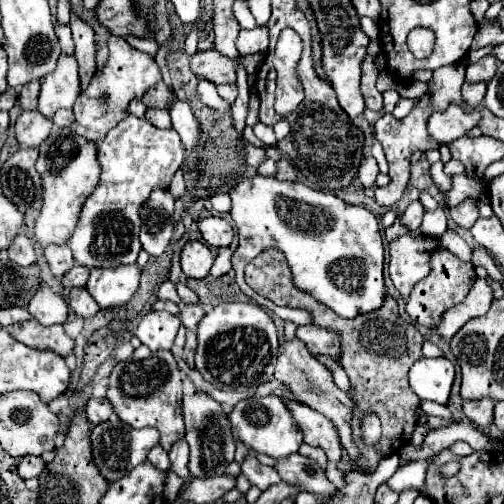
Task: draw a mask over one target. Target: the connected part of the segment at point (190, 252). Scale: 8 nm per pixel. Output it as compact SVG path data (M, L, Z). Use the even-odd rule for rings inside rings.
M189 240L181 250L181 268L189 278L205 278L213 262L213 252L199 240Z

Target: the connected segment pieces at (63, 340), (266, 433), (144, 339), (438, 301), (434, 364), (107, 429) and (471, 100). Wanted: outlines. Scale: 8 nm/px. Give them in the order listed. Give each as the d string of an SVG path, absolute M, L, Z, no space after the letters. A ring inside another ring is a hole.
M27 320L7 328L11 336L33 348L49 348L59 356L67 356L73 350L73 340L65 334L61 324L41 326L37 320Z
M279 396L241 400L229 414L229 424L235 440L243 442L251 452L261 452L275 460L295 454L303 442L301 430L293 424L293 418L287 414L287 408Z
M151 310L141 318L141 322L135 330L135 336L149 350L169 350L177 336L179 324L181 324L181 320L169 312Z
M435 250L433 256L431 256L431 260L429 260L429 264L431 264L429 276L423 278L423 280L419 280L413 286L413 292L407 298L407 314L411 316L413 322L433 328L439 322L441 314L447 308L451 308L451 306L459 304L461 300L465 300L469 288L473 286L475 270L473 270L473 264L471 262L459 260L449 250Z
M419 358L409 370L409 386L421 400L447 404L453 376L455 368L447 358Z
M115 414L103 422L91 428L91 452L93 452L93 464L97 466L97 470L101 472L101 476L107 482L115 482L119 478L123 478L125 474L129 474L133 470L133 466L145 462L149 450L153 446L159 444L159 432L155 428L129 428L127 424L123 424Z
M465 82L465 84L463 84L463 98L465 98L467 104L477 106L479 102L483 102L485 90L487 90L487 84L485 84L485 82L479 82L479 84L477 84L477 82L473 82L473 84Z

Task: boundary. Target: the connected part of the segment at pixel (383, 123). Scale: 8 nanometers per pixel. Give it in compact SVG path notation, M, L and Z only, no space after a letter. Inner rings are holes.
M421 96L419 104L411 110L409 116L397 120L393 114L385 114L381 116L377 122L375 122L375 138L381 142L383 150L385 150L385 156L387 156L387 162L389 162L389 176L391 176L391 184L385 186L385 188L377 188L375 190L375 200L377 204L385 206L385 208L391 208L403 194L403 190L407 188L407 182L411 175L411 152L415 150L421 150L421 152L427 152L427 150L433 150L433 148L439 148L439 142L435 142L429 134L427 134L427 120L433 112L429 110L429 96Z

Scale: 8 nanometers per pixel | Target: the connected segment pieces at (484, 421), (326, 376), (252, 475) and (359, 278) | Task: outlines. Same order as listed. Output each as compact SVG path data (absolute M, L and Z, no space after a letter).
M467 400L463 402L463 412L465 416L479 428L487 428L493 422L493 400Z
M295 338L291 342L285 342L281 354L279 354L279 362L277 362L277 368L275 368L275 378L279 382L285 382L289 384L291 392L295 394L295 398L303 404L307 404L309 408L321 412L323 416L327 416L329 420L333 420L337 432L339 432L339 438L341 438L341 444L345 446L345 450L349 452L351 458L357 458L359 456L359 450L355 448L353 444L353 438L351 438L351 430L349 430L349 420L351 420L351 410L353 410L353 402L349 400L349 396L337 388L333 380L333 374L321 364L318 360L315 360L309 350L305 348L305 344Z
M249 454L245 458L245 462L241 464L241 472L247 476L247 480L251 482L251 486L257 486L259 490L267 490L273 484L279 484L281 478L277 474L275 468L269 466L261 466L253 454Z
M261 174L243 176L235 186L229 186L227 192L233 202L231 218L239 230L239 246L231 258L233 270L237 272L235 282L259 306L296 326L312 323L307 310L277 306L251 290L243 280L245 266L269 246L277 246L285 252L297 288L311 292L335 314L353 318L381 306L387 294L383 284L383 242L377 218L369 210L347 204L333 194L313 190L301 182L281 182L275 176Z

